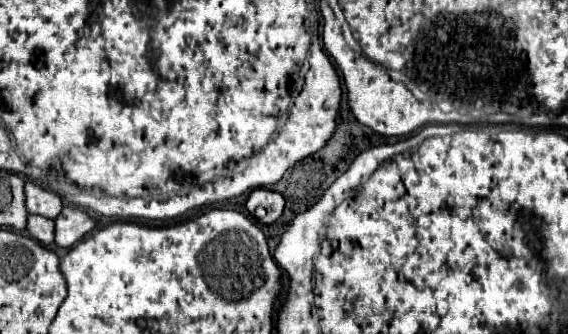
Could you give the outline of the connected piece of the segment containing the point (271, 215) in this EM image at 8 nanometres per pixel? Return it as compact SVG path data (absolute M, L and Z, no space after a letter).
M257 188L249 194L249 200L247 200L247 210L253 214L257 206L263 206L267 210L265 218L261 220L263 224L273 224L281 214L283 214L283 208L285 208L285 198L275 192L275 190L269 190L269 188Z

